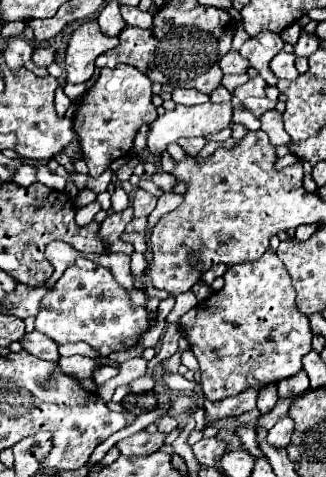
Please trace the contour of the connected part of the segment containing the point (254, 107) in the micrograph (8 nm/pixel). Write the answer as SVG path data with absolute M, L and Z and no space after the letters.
M249 98L249 100L245 100L243 104L245 104L245 108L247 108L253 116L257 116L257 118L259 118L261 114L265 114L267 110L275 108L275 102L269 100L269 98Z

